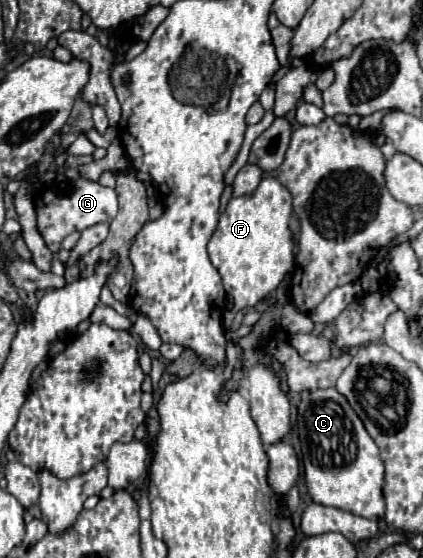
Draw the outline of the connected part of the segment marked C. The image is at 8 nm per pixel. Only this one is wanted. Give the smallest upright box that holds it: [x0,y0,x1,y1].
[298,388,384,520]

